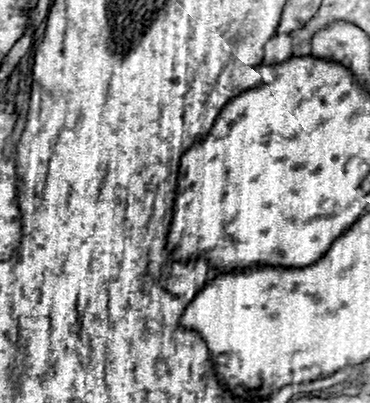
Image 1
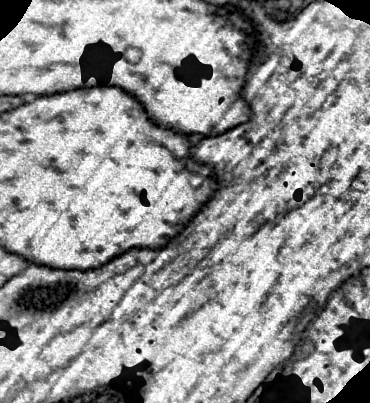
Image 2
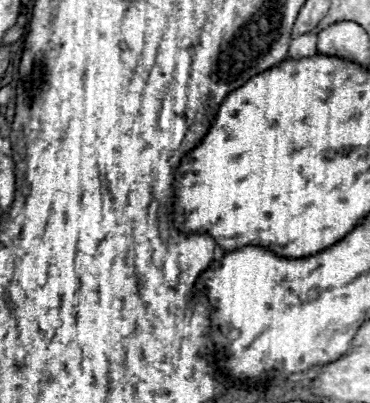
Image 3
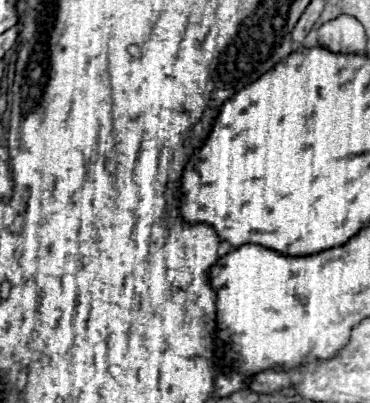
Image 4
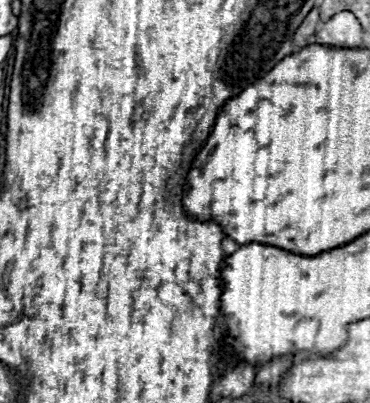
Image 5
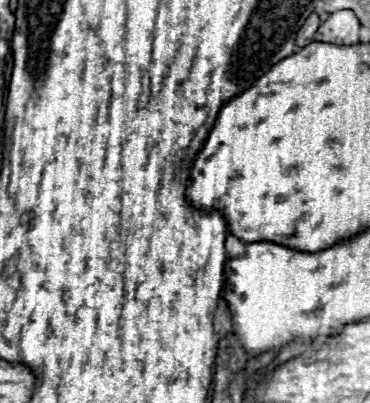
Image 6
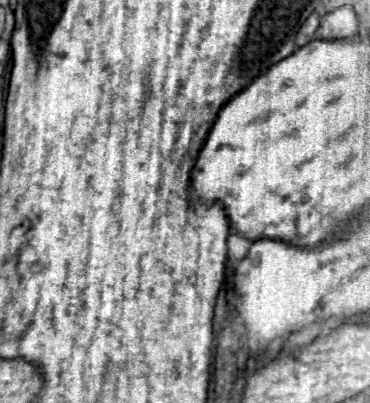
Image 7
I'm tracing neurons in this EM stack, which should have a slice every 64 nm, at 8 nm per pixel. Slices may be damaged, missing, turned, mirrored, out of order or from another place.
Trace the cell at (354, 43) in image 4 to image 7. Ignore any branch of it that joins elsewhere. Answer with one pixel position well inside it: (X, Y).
(342, 23)

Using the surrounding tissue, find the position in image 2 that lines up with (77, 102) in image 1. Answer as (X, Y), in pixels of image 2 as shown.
(220, 354)

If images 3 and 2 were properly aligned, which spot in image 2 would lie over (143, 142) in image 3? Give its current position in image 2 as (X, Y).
(186, 274)

